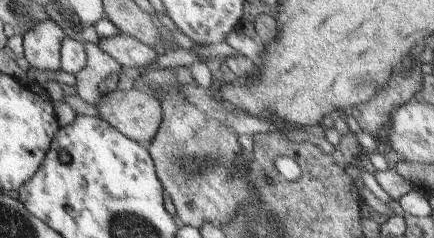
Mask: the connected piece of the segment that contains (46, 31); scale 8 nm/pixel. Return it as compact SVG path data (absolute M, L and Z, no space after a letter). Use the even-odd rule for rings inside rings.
M49 17L48 20L36 22L36 26L32 26L22 35L23 55L31 66L34 66L36 70L46 70L46 72L58 72L61 69L60 46L62 46L62 40L69 37L54 20Z

